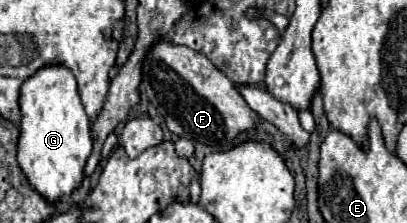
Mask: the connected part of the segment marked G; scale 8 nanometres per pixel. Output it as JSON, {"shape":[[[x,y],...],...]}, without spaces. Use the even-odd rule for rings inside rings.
{"shape":[[[46,65],[28,77],[20,89],[20,113],[18,163],[30,187],[48,201],[70,195],[80,187],[82,169],[92,153],[90,119],[82,107],[72,71],[62,65]]]}

